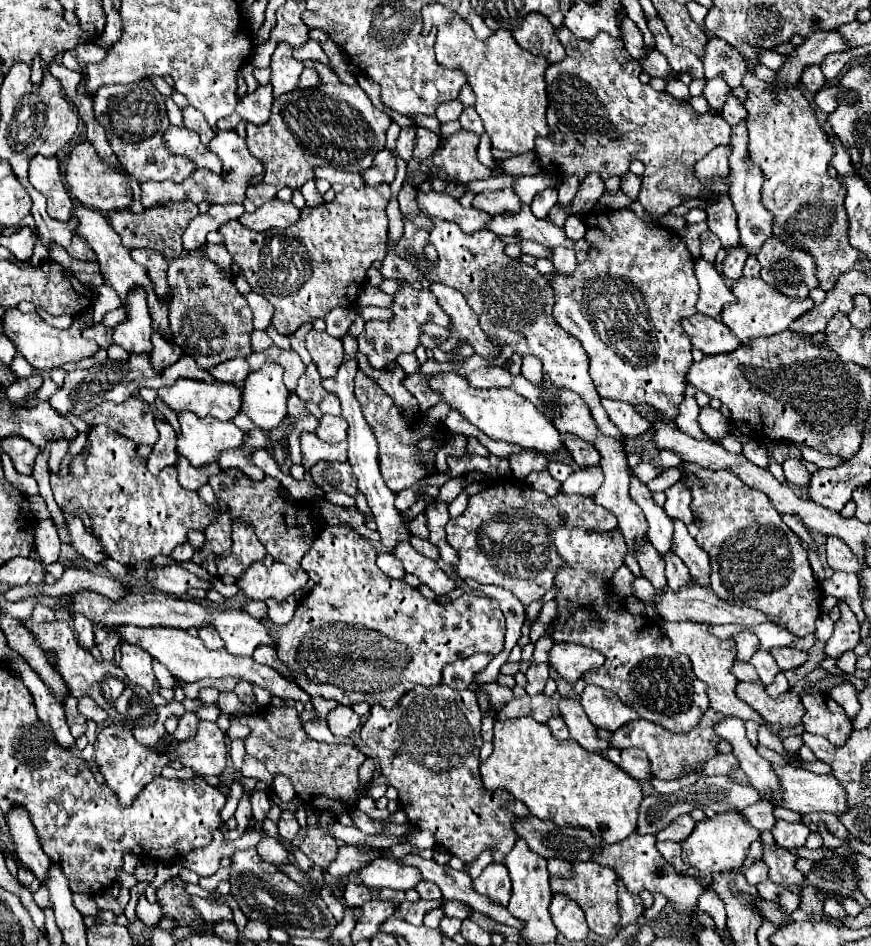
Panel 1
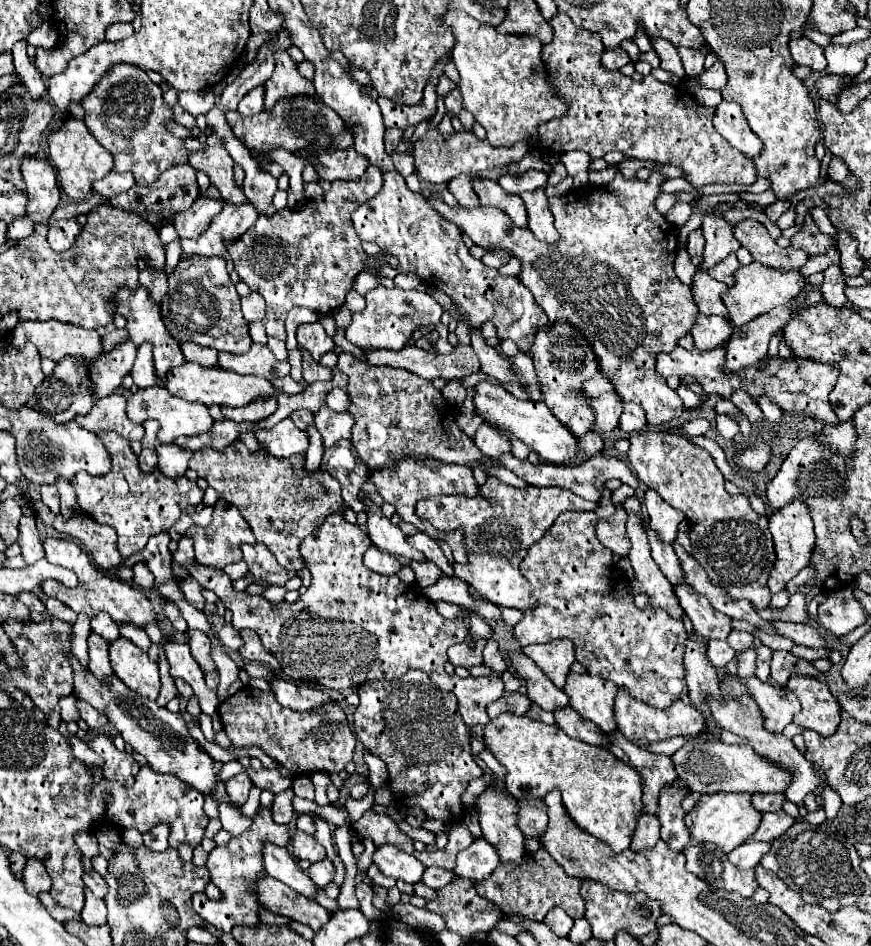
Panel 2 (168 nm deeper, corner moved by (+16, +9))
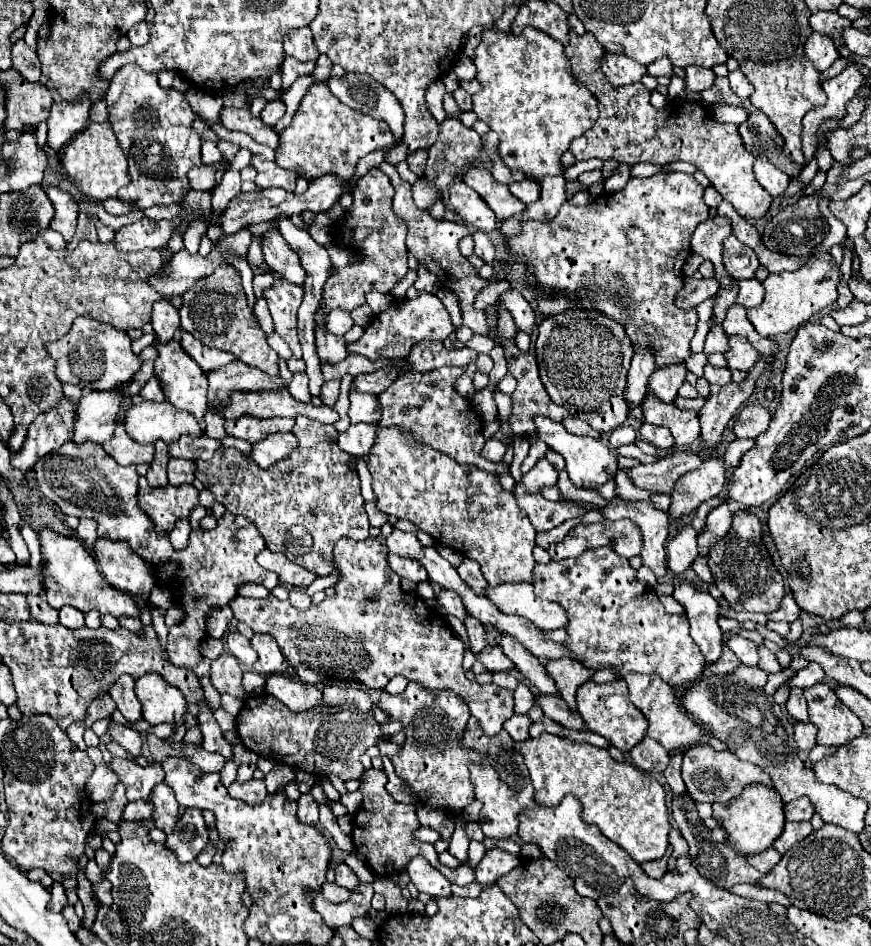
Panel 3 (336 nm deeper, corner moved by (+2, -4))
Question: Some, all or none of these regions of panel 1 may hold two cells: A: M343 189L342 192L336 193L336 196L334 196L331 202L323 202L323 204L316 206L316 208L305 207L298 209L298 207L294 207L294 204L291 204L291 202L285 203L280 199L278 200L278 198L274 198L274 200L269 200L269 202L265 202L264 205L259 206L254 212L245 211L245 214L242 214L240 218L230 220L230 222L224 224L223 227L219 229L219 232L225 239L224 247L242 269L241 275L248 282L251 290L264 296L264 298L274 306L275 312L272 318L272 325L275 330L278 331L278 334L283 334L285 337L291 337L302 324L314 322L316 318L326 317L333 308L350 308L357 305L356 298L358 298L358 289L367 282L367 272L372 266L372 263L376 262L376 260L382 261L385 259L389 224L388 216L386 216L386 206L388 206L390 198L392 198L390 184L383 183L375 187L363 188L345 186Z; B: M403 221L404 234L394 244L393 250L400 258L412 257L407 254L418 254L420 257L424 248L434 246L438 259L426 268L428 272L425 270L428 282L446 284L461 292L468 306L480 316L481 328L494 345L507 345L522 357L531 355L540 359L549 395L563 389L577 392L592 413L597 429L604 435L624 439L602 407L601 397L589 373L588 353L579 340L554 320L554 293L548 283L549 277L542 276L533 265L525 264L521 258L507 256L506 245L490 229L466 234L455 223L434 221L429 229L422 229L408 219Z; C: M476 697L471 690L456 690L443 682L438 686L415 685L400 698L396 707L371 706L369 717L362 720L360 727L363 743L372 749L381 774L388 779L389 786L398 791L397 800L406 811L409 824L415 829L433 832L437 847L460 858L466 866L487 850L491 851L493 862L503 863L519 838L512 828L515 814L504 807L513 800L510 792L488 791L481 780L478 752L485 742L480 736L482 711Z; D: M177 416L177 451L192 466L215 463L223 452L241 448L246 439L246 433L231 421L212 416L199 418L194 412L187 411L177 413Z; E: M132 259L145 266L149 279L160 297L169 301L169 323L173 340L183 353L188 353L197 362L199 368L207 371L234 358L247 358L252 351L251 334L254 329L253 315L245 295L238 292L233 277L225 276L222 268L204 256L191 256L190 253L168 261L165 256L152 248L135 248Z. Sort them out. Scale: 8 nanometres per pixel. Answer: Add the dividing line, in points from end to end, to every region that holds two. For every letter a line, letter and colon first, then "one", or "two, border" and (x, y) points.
A: two, border (301, 209), (299, 218), (288, 227), (271, 227), (268, 230), (259, 232), (237, 221)
B: one
C: one
D: one
E: two, border (169, 261), (166, 272), (166, 279), (171, 291), (169, 301)

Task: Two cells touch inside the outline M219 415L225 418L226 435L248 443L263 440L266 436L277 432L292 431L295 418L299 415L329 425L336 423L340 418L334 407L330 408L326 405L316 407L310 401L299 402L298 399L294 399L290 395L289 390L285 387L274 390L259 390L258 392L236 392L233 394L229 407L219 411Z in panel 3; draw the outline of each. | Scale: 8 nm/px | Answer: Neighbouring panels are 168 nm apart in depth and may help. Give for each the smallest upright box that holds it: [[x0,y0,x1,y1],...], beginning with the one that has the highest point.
[[219,387,340,425],[224,415,295,443]]

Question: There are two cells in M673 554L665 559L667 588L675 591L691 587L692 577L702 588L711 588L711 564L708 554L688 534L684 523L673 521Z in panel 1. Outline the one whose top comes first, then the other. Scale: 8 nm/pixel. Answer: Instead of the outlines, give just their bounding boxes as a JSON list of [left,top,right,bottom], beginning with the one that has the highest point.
[[673,521,711,588],[665,554,692,591]]

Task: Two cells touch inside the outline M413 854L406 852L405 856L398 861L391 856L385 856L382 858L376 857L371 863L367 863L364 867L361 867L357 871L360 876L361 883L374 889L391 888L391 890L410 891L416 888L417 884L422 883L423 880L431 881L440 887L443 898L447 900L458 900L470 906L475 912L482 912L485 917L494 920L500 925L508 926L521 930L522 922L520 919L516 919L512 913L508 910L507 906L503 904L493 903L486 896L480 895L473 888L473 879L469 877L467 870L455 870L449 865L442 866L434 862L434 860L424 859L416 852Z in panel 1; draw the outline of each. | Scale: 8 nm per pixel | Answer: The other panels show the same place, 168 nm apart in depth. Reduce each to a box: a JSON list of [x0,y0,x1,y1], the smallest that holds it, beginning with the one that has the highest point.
[[402,852,522,930],[357,856,422,891]]

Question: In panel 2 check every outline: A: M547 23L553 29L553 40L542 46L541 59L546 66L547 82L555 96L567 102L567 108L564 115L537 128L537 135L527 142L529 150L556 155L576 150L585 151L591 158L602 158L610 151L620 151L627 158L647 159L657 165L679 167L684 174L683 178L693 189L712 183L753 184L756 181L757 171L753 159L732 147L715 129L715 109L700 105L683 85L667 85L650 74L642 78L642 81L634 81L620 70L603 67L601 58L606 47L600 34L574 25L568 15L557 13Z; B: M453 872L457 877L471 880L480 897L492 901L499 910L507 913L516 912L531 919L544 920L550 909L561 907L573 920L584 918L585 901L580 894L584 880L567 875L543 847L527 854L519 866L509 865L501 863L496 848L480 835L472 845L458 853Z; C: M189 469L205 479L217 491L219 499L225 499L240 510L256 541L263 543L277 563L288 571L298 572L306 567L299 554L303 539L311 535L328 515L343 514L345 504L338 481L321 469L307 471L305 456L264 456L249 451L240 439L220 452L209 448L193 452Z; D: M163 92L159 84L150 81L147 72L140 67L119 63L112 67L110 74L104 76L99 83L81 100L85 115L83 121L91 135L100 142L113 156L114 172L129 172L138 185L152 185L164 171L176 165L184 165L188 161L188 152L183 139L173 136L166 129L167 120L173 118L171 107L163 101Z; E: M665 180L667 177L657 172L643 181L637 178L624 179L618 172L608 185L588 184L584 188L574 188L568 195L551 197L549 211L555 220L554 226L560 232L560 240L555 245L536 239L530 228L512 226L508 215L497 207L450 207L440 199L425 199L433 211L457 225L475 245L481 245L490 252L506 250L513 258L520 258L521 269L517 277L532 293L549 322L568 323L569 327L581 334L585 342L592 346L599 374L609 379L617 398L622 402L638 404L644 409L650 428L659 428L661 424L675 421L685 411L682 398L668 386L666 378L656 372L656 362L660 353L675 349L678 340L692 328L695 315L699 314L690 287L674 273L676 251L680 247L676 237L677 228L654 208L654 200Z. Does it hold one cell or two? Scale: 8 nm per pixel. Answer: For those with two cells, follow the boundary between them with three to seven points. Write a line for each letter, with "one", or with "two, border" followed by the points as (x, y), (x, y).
A: one
B: two, border (500, 861), (486, 878), (475, 884)
C: one
D: one
E: one

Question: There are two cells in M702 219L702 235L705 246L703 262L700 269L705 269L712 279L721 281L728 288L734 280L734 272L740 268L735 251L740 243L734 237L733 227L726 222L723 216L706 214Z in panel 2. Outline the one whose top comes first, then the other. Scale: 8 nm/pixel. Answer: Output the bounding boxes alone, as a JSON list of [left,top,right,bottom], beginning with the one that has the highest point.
[[699,214,740,269],[707,253,740,288]]

